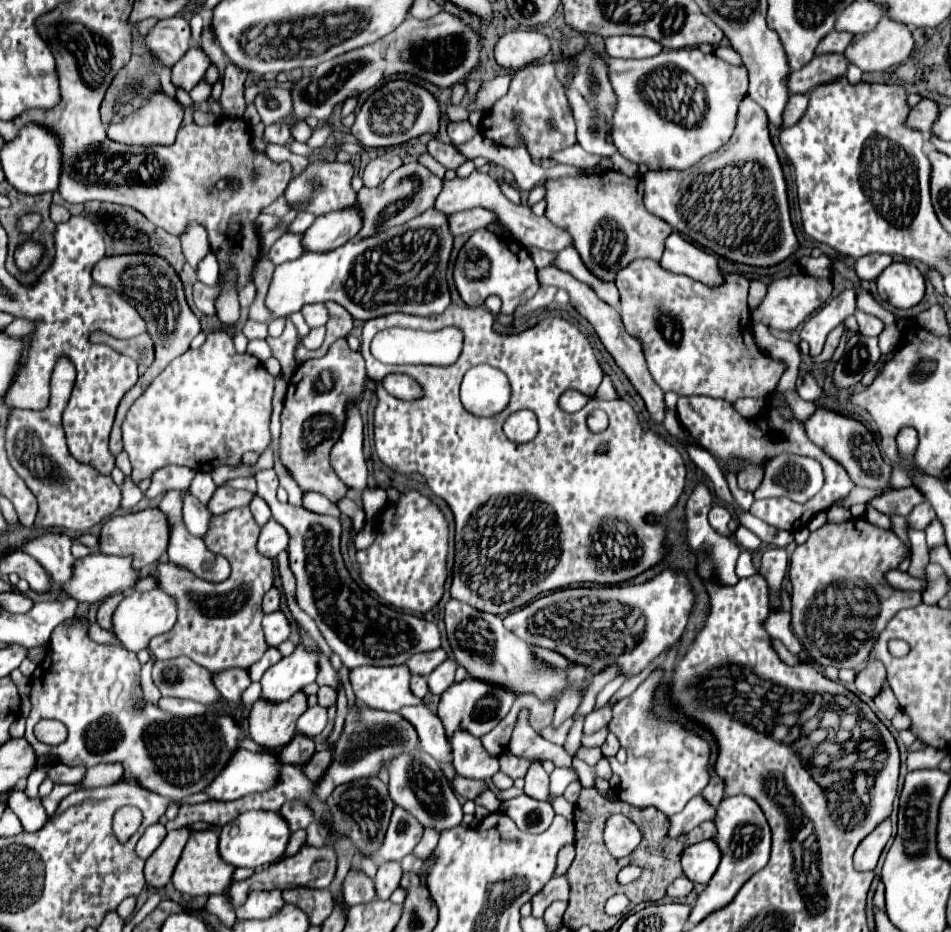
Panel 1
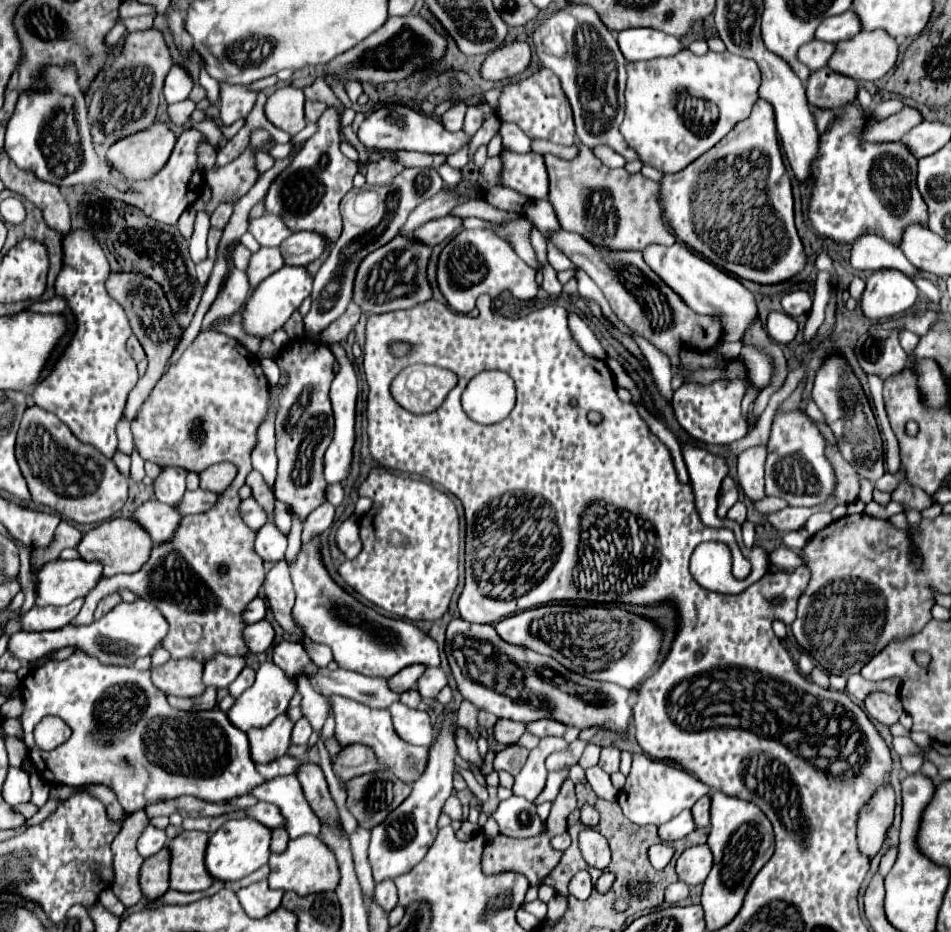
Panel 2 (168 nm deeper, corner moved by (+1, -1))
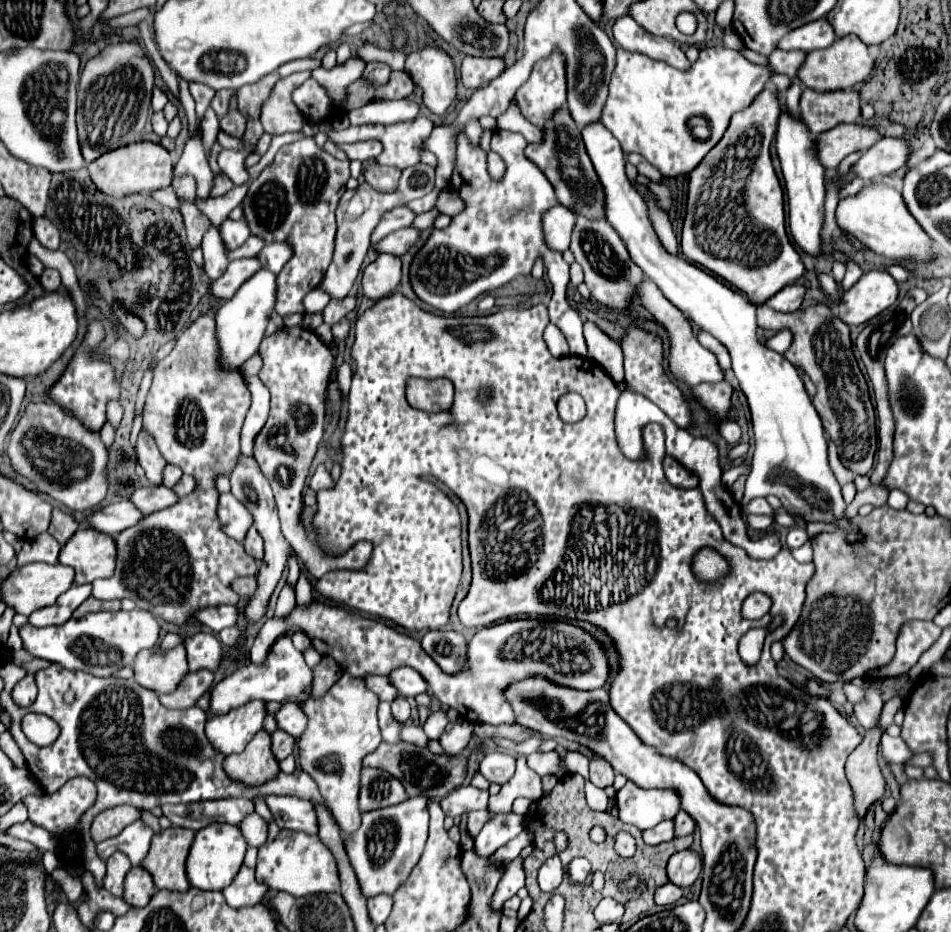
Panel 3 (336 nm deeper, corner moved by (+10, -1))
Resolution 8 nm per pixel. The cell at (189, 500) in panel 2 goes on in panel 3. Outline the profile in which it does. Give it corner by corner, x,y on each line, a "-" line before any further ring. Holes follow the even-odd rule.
147,485
139,487
129,495
129,501
145,515
159,511
161,507
169,507
169,503
177,503
177,495
173,495
171,489
163,485

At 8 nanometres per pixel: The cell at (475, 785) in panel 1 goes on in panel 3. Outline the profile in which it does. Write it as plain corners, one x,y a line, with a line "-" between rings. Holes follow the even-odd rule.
399,741
399,743
381,743
381,747
373,753
365,757
367,767
377,767
383,769
387,773
391,773
393,777
397,777
403,787
407,789
409,797
417,797
423,795
427,799
441,799
445,795
449,795
451,791
455,791
457,787
461,787
465,775
467,775
467,759
463,755
435,755
423,747

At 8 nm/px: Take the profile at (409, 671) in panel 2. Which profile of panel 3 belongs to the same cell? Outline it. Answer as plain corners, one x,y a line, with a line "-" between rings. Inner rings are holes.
365,675
365,685
379,697
379,701
393,701
397,697
397,689
389,683
387,677
381,675

